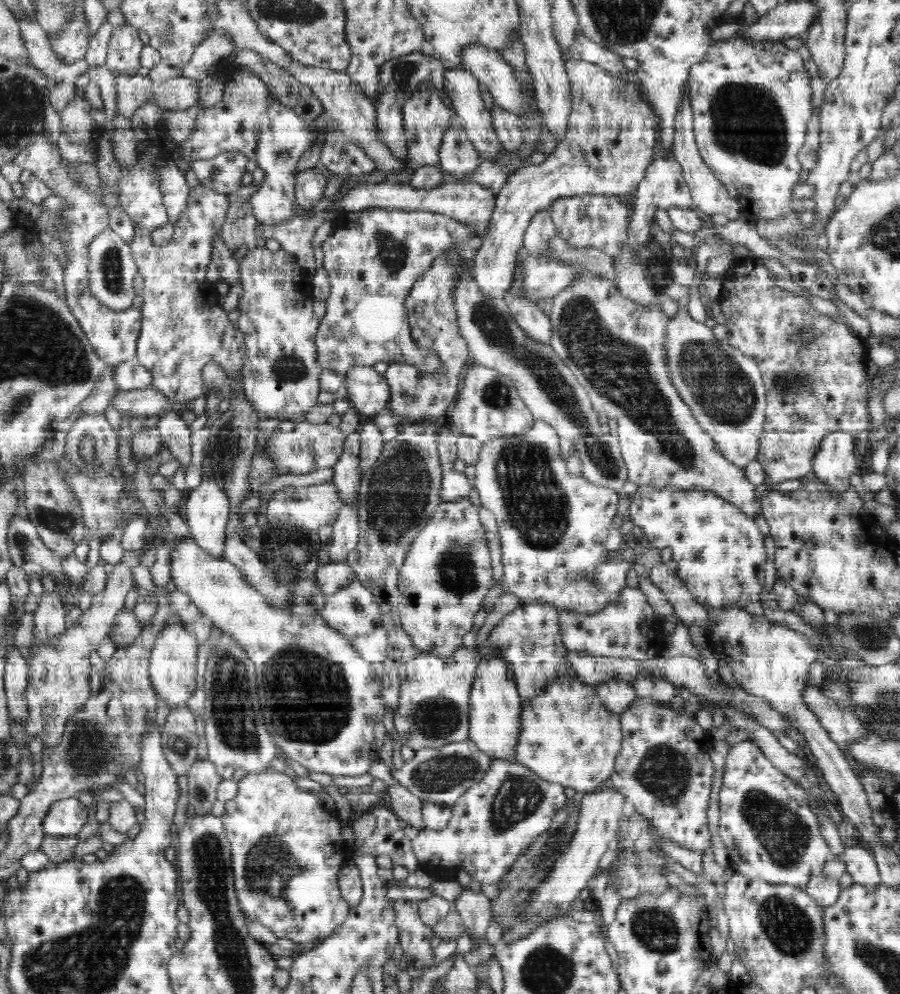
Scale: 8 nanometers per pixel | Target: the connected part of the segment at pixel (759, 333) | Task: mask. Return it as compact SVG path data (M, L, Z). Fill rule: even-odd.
M752 254L746 256L722 277L719 304L728 329L725 342L757 363L766 388L765 422L756 461L766 471L765 484L768 486L800 479L813 470L814 456L824 436L842 432L855 437L870 431L870 379L867 376L869 351L848 325L835 323L830 317L820 315L806 296L796 296L778 286L774 273L764 266L759 257ZM804 328L811 330L816 346L805 346L802 343L798 334Z

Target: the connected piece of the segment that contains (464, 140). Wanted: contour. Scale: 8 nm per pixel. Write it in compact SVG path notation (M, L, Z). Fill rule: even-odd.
M450 127L442 139L439 163L446 173L456 177L467 177L478 168L481 157L478 155L473 142L467 137L464 127Z

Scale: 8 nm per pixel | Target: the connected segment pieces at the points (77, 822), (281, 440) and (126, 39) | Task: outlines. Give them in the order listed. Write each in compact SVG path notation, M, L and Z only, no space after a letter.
M76 795L55 802L47 811L42 823L44 835L75 836L90 822L88 808Z
M301 419L288 433L274 433L265 443L265 456L273 462L277 474L310 474L318 468L333 467L344 450L346 436L337 427L323 423L311 424Z
M124 23L113 30L105 62L112 74L133 75L141 67L140 55L145 45L138 37L138 30Z

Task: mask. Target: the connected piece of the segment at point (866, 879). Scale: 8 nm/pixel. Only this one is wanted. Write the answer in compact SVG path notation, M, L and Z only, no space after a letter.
M861 843L852 848L846 848L845 856L842 859L845 861L847 872L852 875L854 883L864 885L869 892L874 892L882 883L872 852Z

